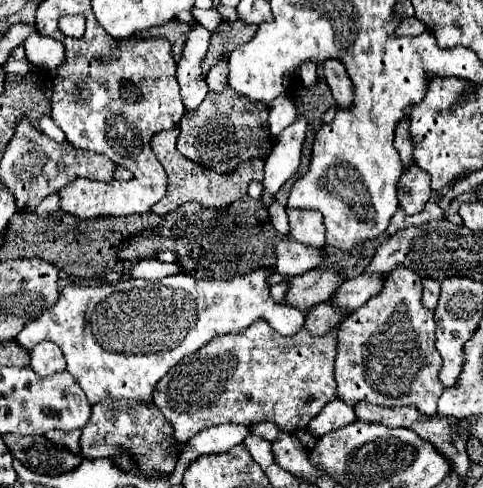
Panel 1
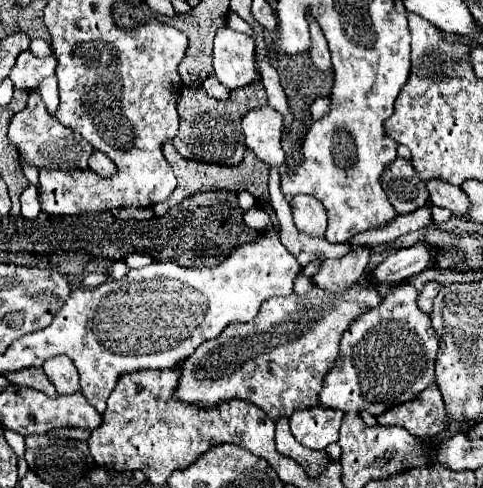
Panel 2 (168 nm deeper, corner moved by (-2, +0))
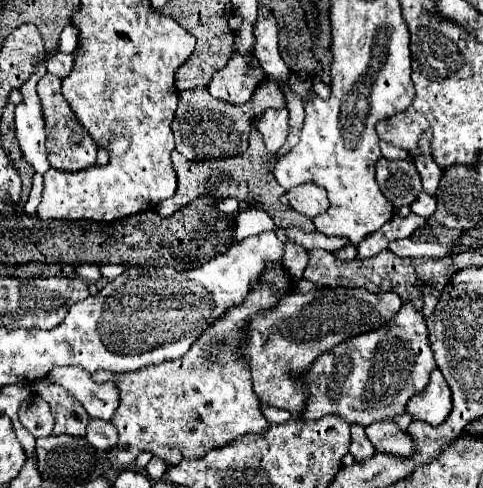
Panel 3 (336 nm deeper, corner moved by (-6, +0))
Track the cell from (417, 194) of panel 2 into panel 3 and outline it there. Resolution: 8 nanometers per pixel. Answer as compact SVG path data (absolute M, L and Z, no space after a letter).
M380 159L376 163L376 181L380 185L380 191L384 197L394 205L412 205L422 191L420 175L414 167L412 161L408 159L398 159L398 161L388 161Z

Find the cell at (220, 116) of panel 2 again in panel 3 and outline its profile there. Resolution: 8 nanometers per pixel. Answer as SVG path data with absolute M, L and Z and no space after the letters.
M264 81L250 101L244 105L228 105L224 101L214 99L206 87L196 87L178 93L178 109L172 121L172 133L176 139L176 151L188 161L208 161L218 157L234 157L246 151L248 135L252 119L258 117L266 109L282 109L286 107L284 93L278 83Z

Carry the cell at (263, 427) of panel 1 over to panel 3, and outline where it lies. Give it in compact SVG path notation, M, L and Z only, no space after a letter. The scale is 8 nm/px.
M284 267L272 269L272 273L264 277L264 285L260 285L256 293L250 293L244 305L236 305L236 309L232 309L228 317L214 321L212 327L204 329L204 333L194 341L192 349L184 357L176 361L164 361L160 365L148 365L144 369L136 369L132 373L123 375L103 370L92 374L91 377L95 383L116 381L120 387L120 407L116 409L112 417L112 425L118 429L120 441L118 441L118 447L108 453L108 459L114 469L130 467L132 461L144 451L164 459L168 465L178 465L182 459L204 457L208 451L218 449L240 435L264 433L268 429L270 423L264 419L260 411L260 401L256 393L252 391L250 367L248 367L248 361L240 355L240 347L248 341L250 317L270 307L276 307L280 297L284 293L290 293L294 285L296 281L288 275L288 271L284 271Z

